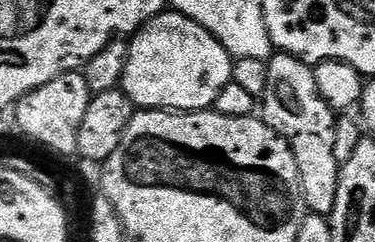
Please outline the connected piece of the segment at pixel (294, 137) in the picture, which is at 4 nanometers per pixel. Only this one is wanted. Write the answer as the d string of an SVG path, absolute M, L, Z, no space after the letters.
M281 52L268 61L262 119L292 146L307 212L331 214L334 199L338 195L341 166L334 155L337 114L326 103L326 99L322 99L313 66Z

